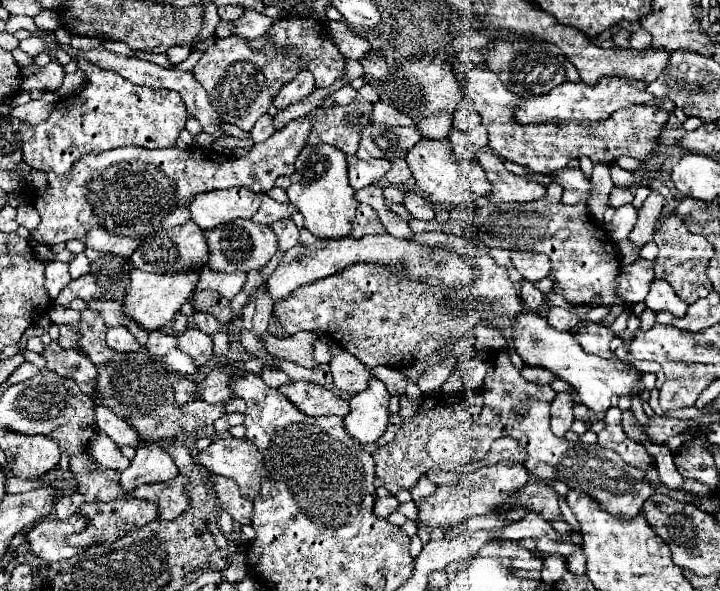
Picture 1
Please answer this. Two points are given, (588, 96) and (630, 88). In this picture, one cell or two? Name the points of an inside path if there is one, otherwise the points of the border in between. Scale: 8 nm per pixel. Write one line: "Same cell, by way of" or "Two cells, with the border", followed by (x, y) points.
Same cell, by way of (609, 93)

